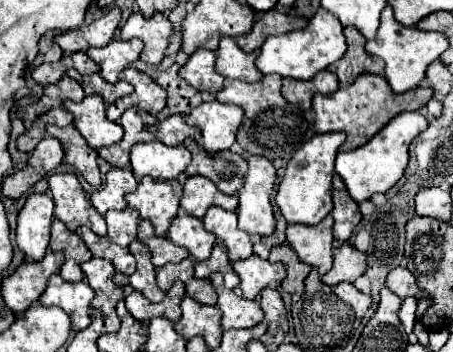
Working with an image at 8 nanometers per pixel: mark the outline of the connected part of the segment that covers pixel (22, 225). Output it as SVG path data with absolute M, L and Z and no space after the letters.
M32 193L22 211L18 213L16 241L18 247L34 261L42 259L50 239L50 221L54 213L54 201L46 193Z

